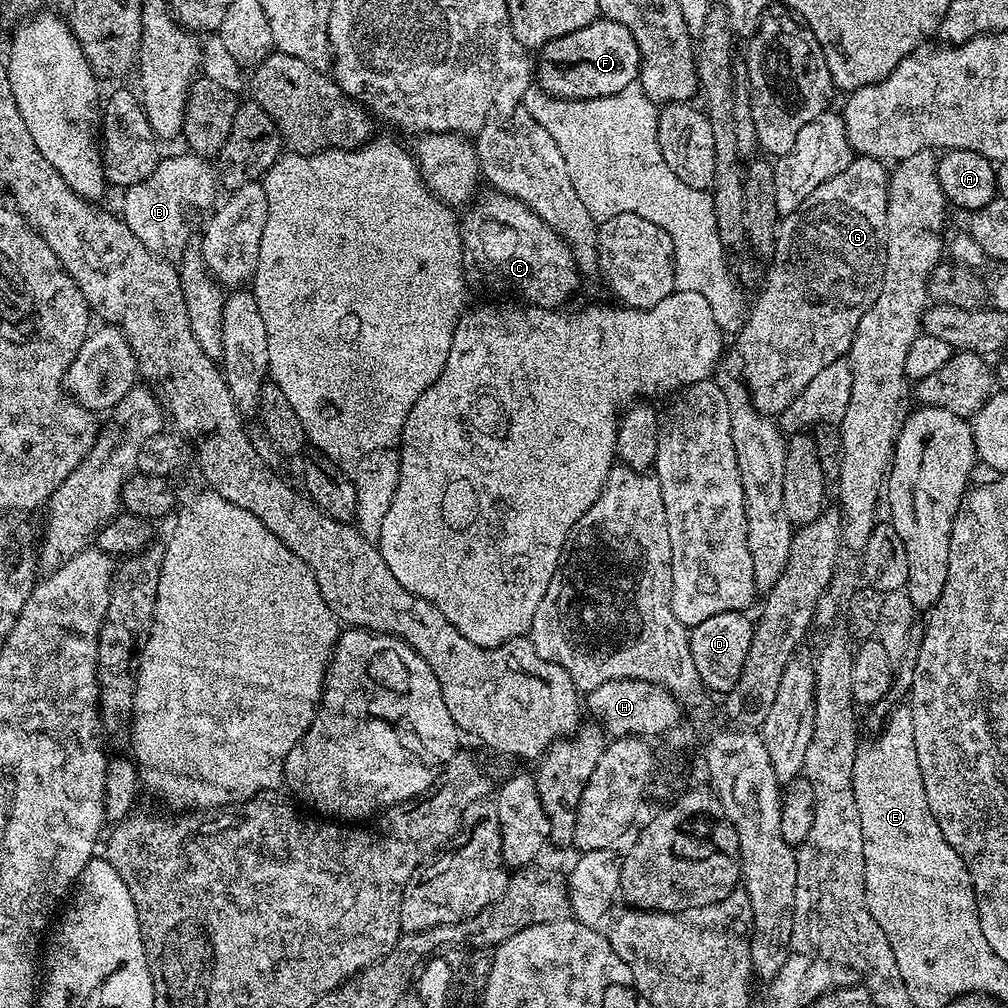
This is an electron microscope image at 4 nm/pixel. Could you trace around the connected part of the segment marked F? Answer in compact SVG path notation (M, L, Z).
M603 18L596 19L590 26L582 26L582 30L574 30L546 42L539 49L538 56L541 64L535 69L535 79L549 97L557 100L597 100L613 96L633 87L640 74L640 51L634 42L634 34L630 34L626 26Z

